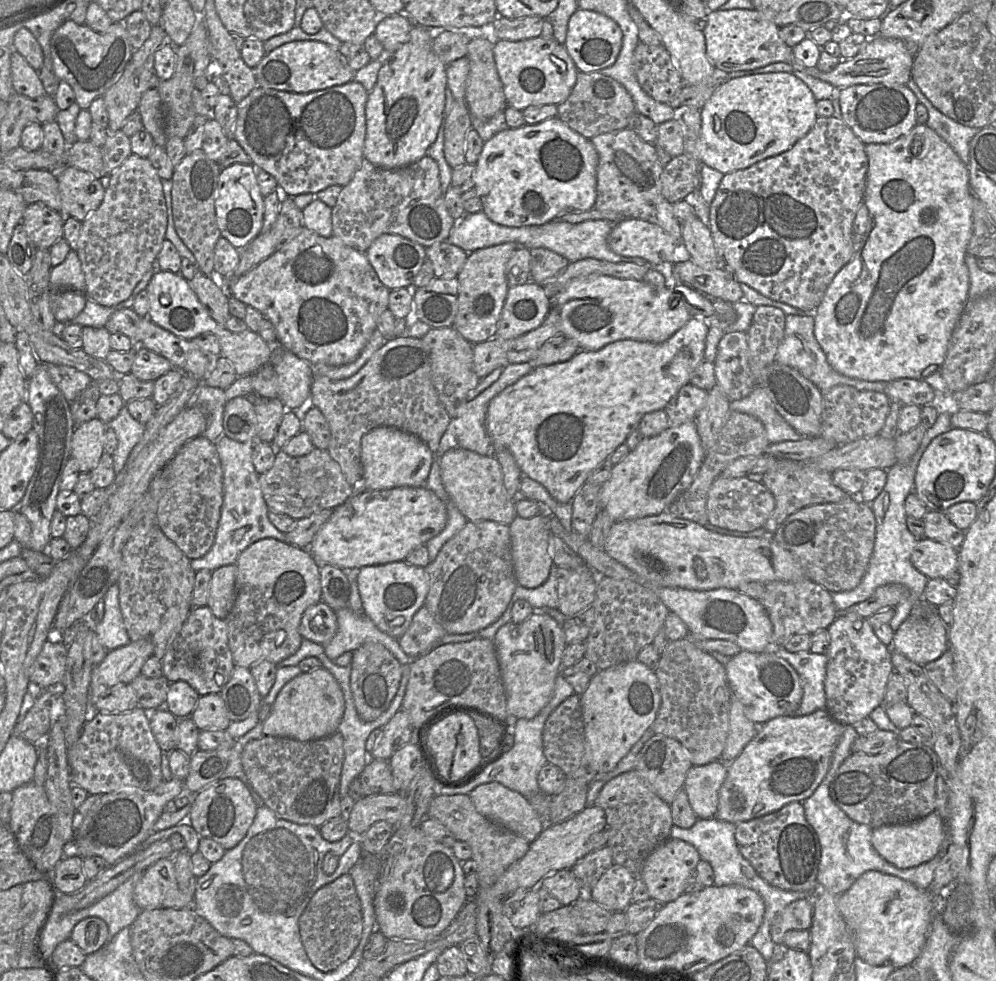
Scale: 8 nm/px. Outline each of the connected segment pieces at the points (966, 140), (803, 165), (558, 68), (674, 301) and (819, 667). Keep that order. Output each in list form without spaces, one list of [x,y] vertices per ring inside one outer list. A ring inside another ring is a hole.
[[[911,78],[906,84],[913,91],[918,101],[928,110],[926,124],[934,130],[956,152],[966,165],[969,164],[970,142],[980,129],[960,124],[941,113],[921,92],[916,82]]]
[[[819,116],[810,132],[788,151],[764,159],[746,169],[725,174],[710,204],[709,212],[709,228],[718,251],[719,266],[729,271],[739,283],[749,285],[765,297],[803,311],[814,312],[835,275],[855,255],[853,223],[859,207],[864,203],[868,169],[869,159],[865,144],[845,121],[835,116]]]
[[[540,36],[519,41],[499,40],[493,49],[507,106],[523,111],[529,106],[559,105],[570,95],[578,69],[564,44]]]
[[[591,274],[571,281],[565,289],[553,295],[553,306],[560,312],[561,334],[575,339],[581,350],[599,350],[609,343],[623,339],[661,343],[692,318],[681,294],[673,293],[670,286],[655,287],[643,280],[602,274]]]
[[[773,646],[768,651],[785,659],[798,673],[803,695],[794,715],[804,716],[826,708],[825,678],[827,655],[810,651],[791,653],[784,647]]]

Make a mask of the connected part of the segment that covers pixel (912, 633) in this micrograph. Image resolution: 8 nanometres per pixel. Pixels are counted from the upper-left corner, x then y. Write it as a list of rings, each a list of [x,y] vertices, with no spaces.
[[[939,613],[930,617],[915,617],[910,614],[894,632],[892,644],[888,647],[903,654],[911,661],[924,666],[939,658],[949,649],[948,626]]]

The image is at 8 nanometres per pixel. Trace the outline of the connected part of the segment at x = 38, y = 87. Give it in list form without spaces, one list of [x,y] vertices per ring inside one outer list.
[[[17,51],[11,55],[11,77],[16,94],[30,99],[37,99],[46,94],[38,72]]]

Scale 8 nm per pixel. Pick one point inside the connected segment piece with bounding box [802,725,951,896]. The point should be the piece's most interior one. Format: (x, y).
(846, 851)

